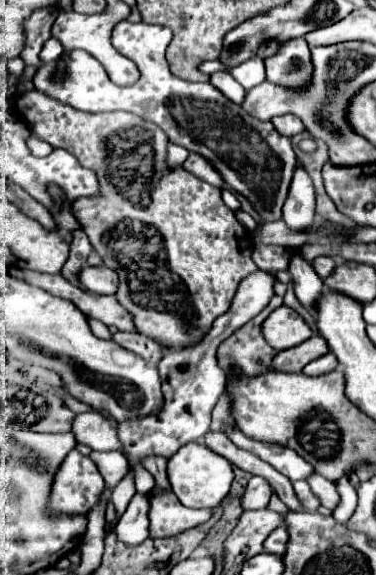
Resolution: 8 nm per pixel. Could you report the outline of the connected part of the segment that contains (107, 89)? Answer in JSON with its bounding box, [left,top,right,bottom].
[33,20,297,222]

